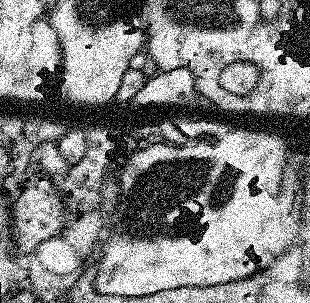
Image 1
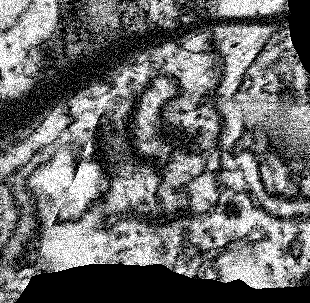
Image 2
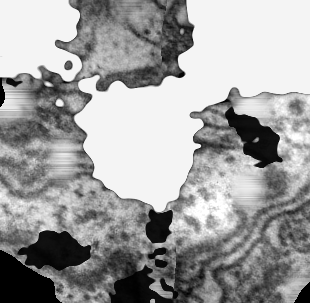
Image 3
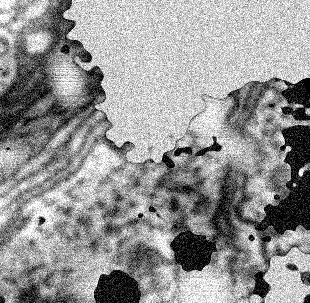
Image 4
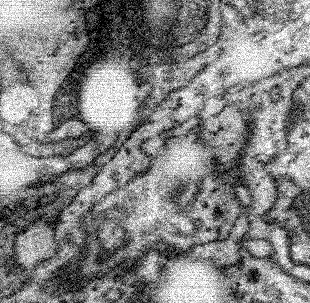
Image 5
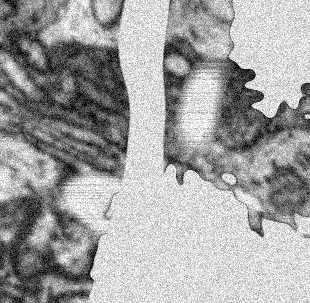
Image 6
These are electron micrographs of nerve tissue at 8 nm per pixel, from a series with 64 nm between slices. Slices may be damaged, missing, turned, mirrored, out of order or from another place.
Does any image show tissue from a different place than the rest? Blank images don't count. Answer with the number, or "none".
1

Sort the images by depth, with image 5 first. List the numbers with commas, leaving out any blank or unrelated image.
5, 2, 6, 3, 4

